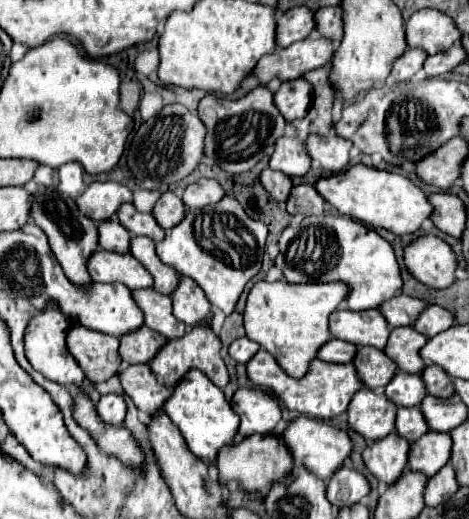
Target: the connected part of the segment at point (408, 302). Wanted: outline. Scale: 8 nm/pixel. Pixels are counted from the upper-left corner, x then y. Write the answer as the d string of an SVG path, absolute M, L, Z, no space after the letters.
M399 294L391 300L387 300L387 304L381 304L379 312L385 316L385 320L389 322L391 328L413 326L417 322L419 312L423 312L425 306L427 306L425 300L417 300L417 298Z

